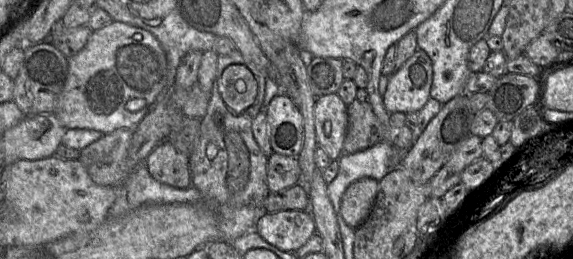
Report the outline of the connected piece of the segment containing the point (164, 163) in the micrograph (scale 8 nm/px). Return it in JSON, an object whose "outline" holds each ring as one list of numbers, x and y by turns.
{"outline":[[167,140,149,153,146,166,151,176,159,182,181,189,191,186,189,156]]}

